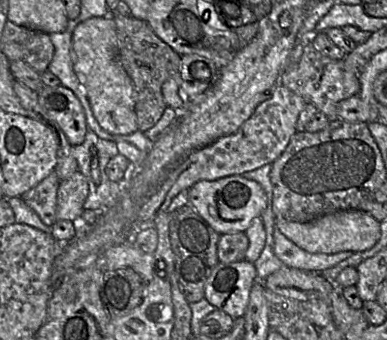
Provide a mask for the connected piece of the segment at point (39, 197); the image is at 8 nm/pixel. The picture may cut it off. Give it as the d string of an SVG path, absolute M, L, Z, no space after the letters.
M53 171L20 197L39 216L41 221L50 227L58 221L56 208L59 184L60 178Z

